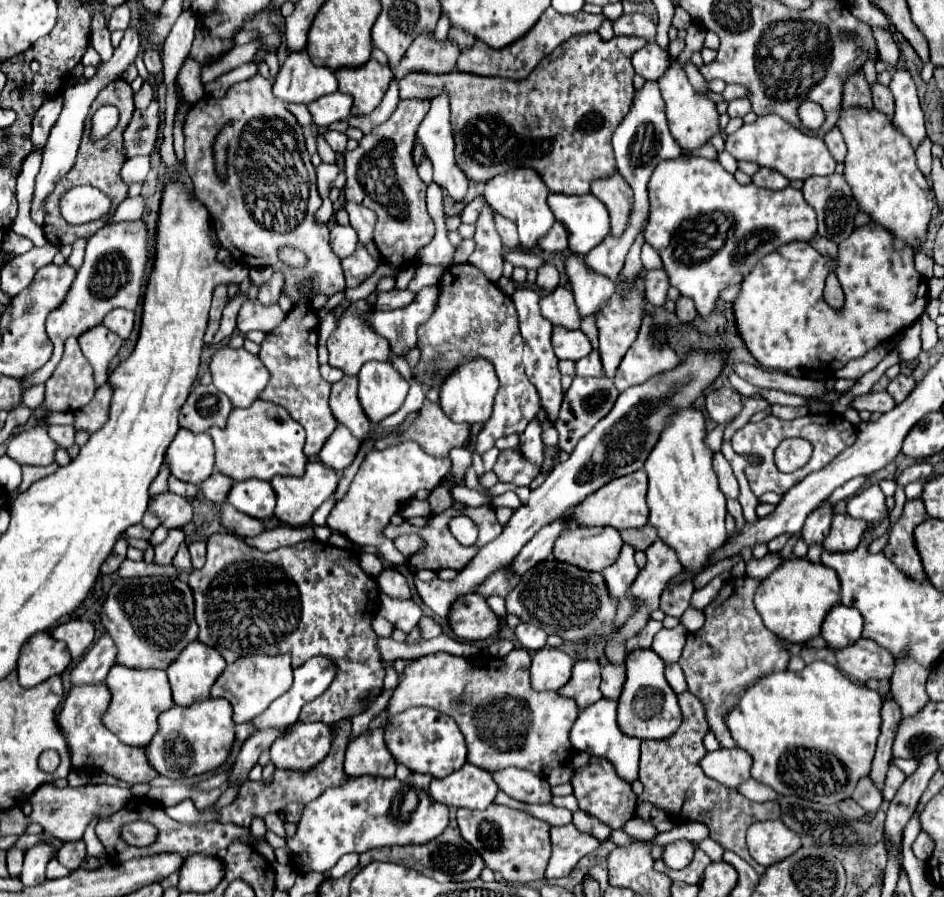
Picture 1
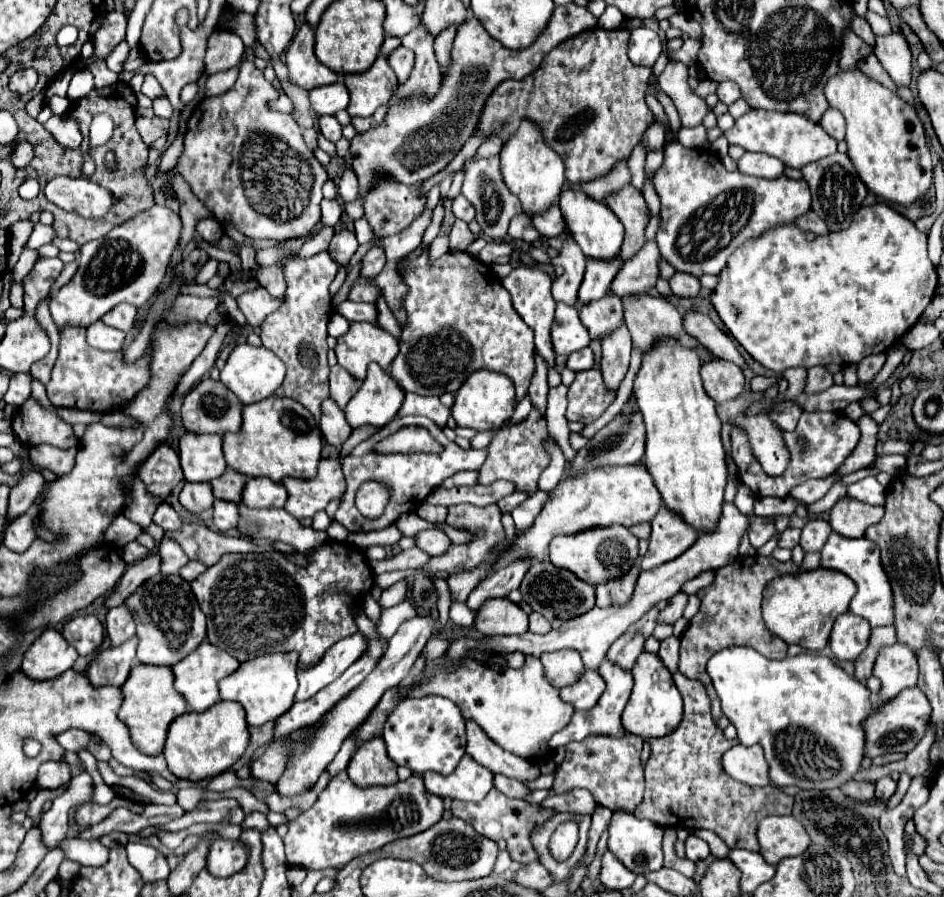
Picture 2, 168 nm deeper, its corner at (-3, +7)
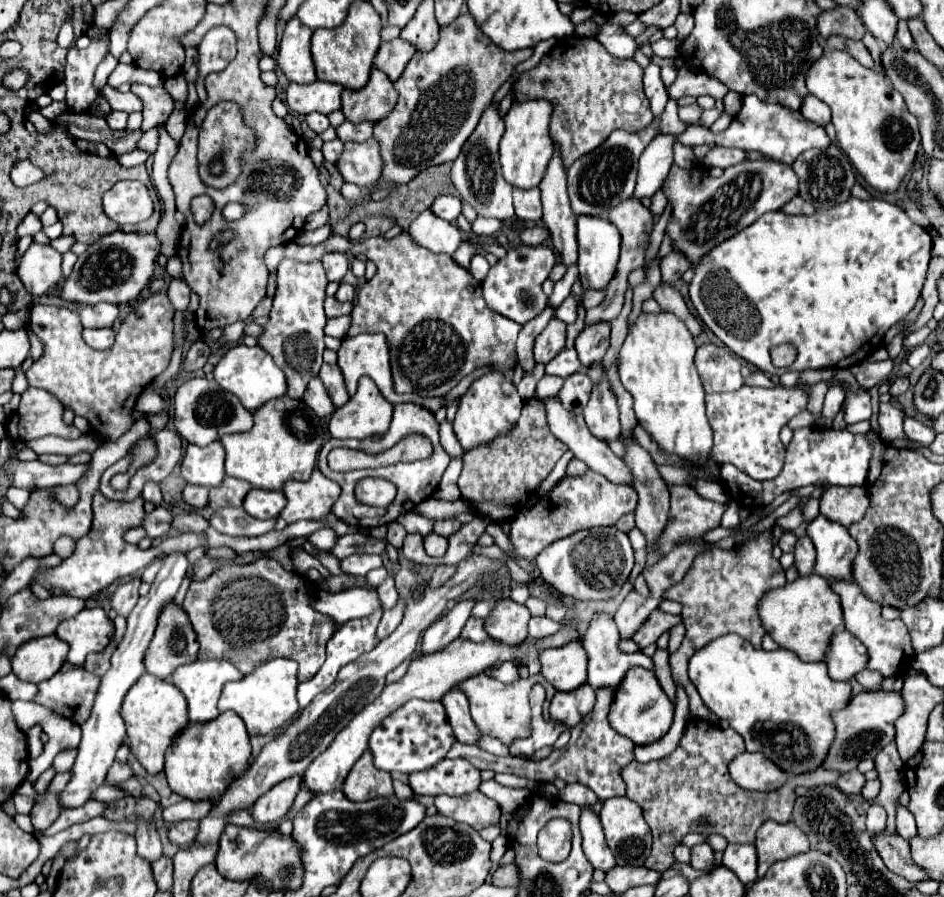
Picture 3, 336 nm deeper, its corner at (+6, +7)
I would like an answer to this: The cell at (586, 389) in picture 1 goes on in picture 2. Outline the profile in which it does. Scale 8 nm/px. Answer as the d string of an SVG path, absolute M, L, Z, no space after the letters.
M582 370L568 388L568 410L566 418L570 422L590 424L604 414L604 410L614 402L616 392L604 388L604 378L600 370Z

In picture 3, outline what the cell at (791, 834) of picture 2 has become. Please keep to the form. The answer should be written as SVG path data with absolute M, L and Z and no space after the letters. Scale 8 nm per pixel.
M767 820L759 830L757 830L757 858L759 858L759 878L765 876L771 864L791 858L795 854L807 852L809 850L809 840L803 830L799 830L793 822L787 824L777 824Z

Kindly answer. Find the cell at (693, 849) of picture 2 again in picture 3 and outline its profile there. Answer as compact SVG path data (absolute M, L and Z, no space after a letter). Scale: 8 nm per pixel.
M697 844L691 850L691 866L695 870L703 870L703 872L711 872L715 868L715 856L709 844Z

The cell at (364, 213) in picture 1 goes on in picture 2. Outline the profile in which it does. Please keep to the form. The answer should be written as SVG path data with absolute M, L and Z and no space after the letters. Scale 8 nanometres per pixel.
M352 170L344 172L342 174L342 180L338 184L338 194L344 202L348 200L356 200L356 196L360 196L360 188L358 188L358 180L356 180L356 174Z

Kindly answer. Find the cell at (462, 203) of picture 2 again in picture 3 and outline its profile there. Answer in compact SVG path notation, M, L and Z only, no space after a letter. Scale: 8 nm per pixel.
M439 196L429 210L447 222L455 222L461 214L461 200L455 196Z

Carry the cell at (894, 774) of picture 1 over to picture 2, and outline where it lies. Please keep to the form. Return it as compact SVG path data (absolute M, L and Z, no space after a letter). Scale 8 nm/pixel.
M890 776L880 778L876 782L876 798L882 800L882 802L886 802L894 794L894 790L896 790L896 780L892 780Z

